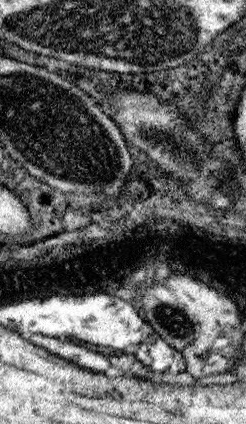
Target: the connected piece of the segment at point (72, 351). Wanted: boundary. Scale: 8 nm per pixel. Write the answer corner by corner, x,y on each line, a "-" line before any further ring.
33,334
28,341
39,348
43,348
49,354
57,356
61,360
69,362
69,364
77,365
83,370
89,370
89,372
103,373
110,367
108,359
103,355
79,346
76,341
54,338
43,334

